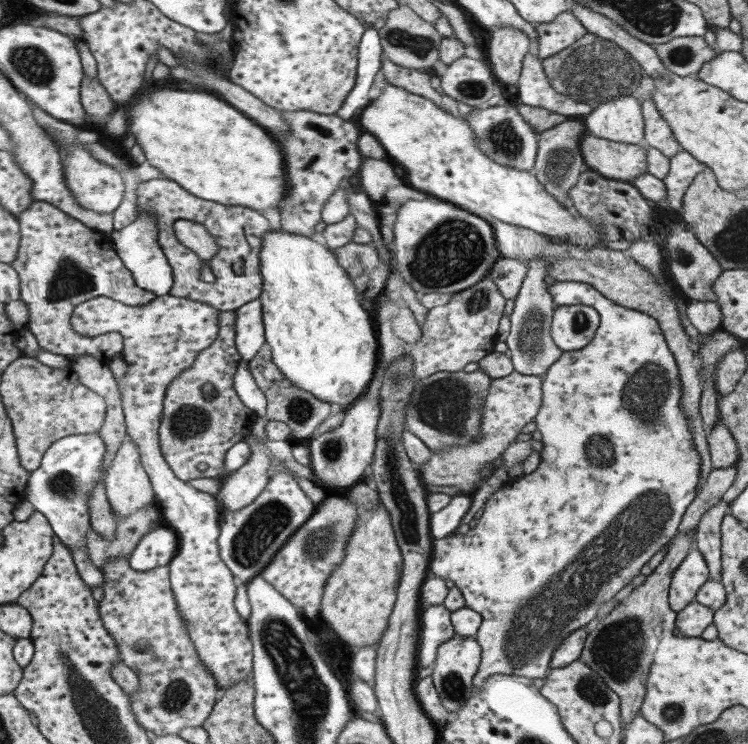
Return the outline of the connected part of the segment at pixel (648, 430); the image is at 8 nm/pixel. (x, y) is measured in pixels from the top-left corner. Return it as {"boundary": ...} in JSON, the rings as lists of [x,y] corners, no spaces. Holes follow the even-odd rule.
{"boundary":[[[555,280],[554,283],[550,286],[550,291],[554,300],[556,301],[557,306],[584,304],[585,306],[596,309],[600,315],[600,324],[596,328],[596,334],[594,335],[594,338],[587,344],[585,348],[573,352],[564,352],[564,355],[561,356],[561,358],[555,364],[553,364],[551,368],[549,368],[547,374],[541,379],[543,380],[543,407],[541,407],[539,414],[533,418],[533,422],[535,423],[535,430],[538,430],[541,435],[540,442],[542,443],[543,448],[540,452],[540,458],[543,458],[543,461],[540,461],[537,468],[527,476],[522,476],[517,481],[509,484],[507,491],[495,491],[486,500],[483,515],[478,520],[475,528],[472,530],[463,529],[456,534],[448,536],[447,538],[437,539],[434,541],[433,562],[432,567],[430,568],[430,574],[447,580],[452,580],[455,585],[461,587],[467,601],[467,607],[480,612],[481,616],[484,618],[481,628],[476,635],[476,639],[480,641],[480,645],[482,646],[481,667],[480,671],[475,675],[474,680],[474,686],[476,690],[483,687],[484,682],[491,678],[493,675],[517,675],[530,679],[542,678],[545,680],[547,674],[552,669],[553,654],[555,654],[555,651],[561,646],[561,644],[563,644],[565,640],[567,640],[567,638],[569,638],[569,636],[571,636],[571,634],[573,634],[576,630],[583,628],[587,622],[591,622],[591,620],[595,618],[595,614],[597,614],[599,606],[601,606],[601,604],[605,604],[605,602],[609,602],[611,598],[616,598],[623,591],[626,584],[630,584],[629,582],[631,582],[631,579],[635,578],[635,576],[640,573],[640,568],[650,559],[650,557],[653,556],[660,548],[662,548],[664,544],[668,544],[670,542],[670,539],[674,536],[674,533],[677,532],[677,526],[679,523],[681,523],[681,518],[685,513],[685,509],[687,506],[689,506],[689,503],[694,499],[694,496],[696,495],[697,484],[700,475],[699,456],[697,456],[697,452],[695,452],[695,448],[693,448],[693,442],[691,442],[692,434],[690,430],[687,430],[685,418],[683,418],[683,414],[681,414],[679,406],[677,406],[677,402],[680,396],[679,380],[677,380],[678,368],[673,354],[671,354],[671,351],[666,345],[661,329],[658,327],[658,322],[653,317],[650,317],[648,313],[643,313],[638,309],[625,308],[624,305],[615,304],[612,300],[609,300],[608,297],[604,297],[600,292],[597,292],[597,289],[593,288],[592,285],[585,284],[584,282]],[[597,438],[601,440],[601,446],[605,446],[605,450],[611,450],[611,452],[599,452],[601,448],[591,448],[591,446],[595,446],[595,444],[593,444],[593,440],[597,442]]]}

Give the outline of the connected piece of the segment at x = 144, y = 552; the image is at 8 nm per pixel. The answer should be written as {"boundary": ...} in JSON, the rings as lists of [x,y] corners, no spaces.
{"boundary":[[[157,527],[136,546],[130,556],[130,563],[135,570],[152,571],[165,567],[176,558],[180,550],[180,537],[172,529]]]}

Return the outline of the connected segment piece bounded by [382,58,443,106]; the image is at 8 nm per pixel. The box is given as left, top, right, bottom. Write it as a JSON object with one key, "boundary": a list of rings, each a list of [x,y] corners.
{"boundary":[[[387,58],[383,60],[382,74],[387,82],[401,88],[409,89],[409,92],[429,97],[429,100],[436,101],[438,105],[443,106],[441,104],[443,96],[441,96],[438,89],[431,86],[430,71],[425,72],[407,68]]]}

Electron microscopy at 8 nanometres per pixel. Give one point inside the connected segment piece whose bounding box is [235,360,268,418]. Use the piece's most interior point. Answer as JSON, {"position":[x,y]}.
{"position":[246,388]}

